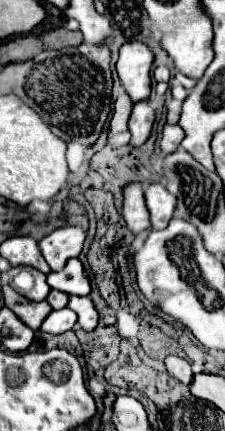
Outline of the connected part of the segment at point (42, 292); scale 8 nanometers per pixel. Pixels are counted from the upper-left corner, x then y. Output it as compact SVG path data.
M30 270L30 272L32 272L32 276L34 276L34 286L32 286L32 290L22 292L22 294L24 294L28 300L34 300L34 302L46 300L46 296L48 296L48 292L50 292L50 286L46 284L46 276L40 274L38 270Z

